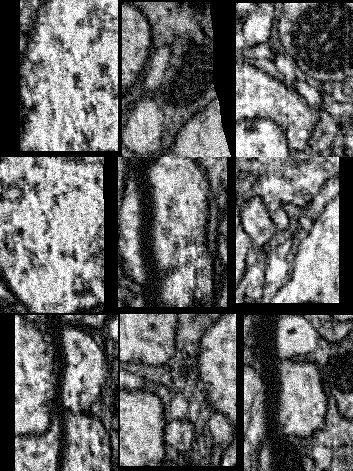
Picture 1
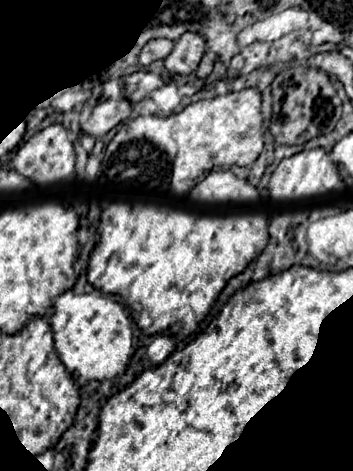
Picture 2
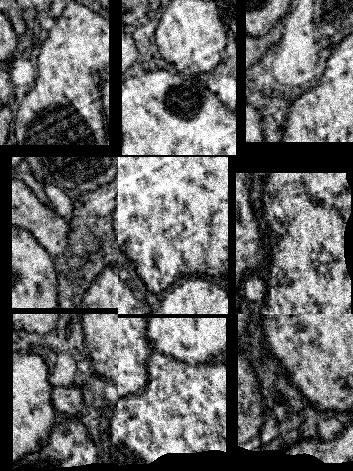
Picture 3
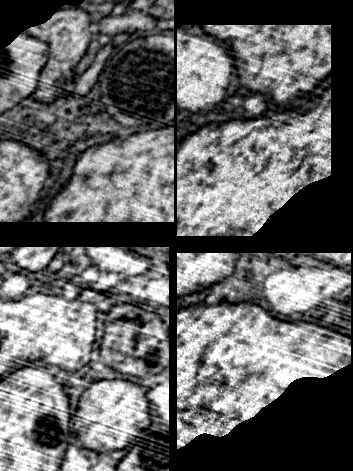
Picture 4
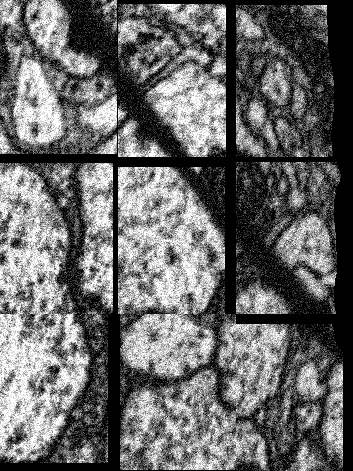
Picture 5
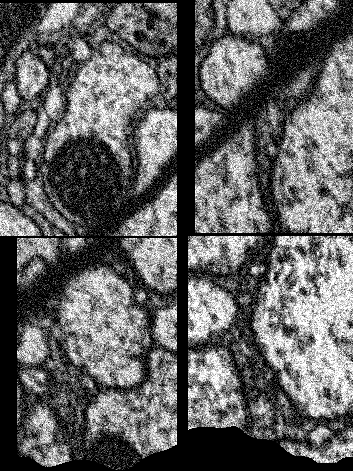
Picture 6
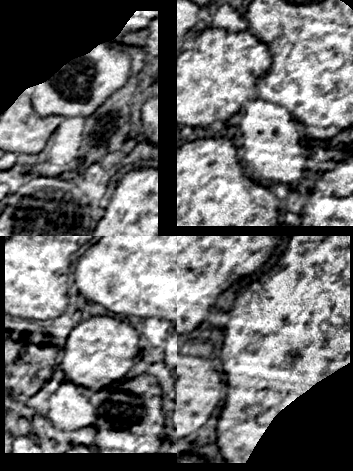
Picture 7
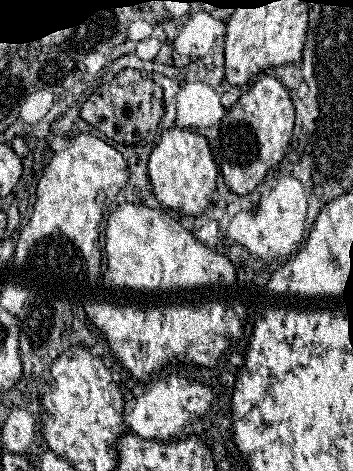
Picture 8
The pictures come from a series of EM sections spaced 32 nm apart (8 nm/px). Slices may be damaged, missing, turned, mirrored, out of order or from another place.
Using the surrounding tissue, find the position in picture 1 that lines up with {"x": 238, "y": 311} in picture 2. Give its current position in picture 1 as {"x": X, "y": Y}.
{"x": 34, "y": 83}

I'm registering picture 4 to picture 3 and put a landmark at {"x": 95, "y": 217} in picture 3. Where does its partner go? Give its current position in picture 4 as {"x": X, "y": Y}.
{"x": 83, "y": 123}

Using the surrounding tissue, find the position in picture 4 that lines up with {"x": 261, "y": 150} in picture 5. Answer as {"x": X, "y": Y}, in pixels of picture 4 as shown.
{"x": 163, "y": 37}

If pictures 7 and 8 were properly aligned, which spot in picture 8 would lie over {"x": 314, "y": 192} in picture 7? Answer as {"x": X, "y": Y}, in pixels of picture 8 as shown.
{"x": 236, "y": 396}

